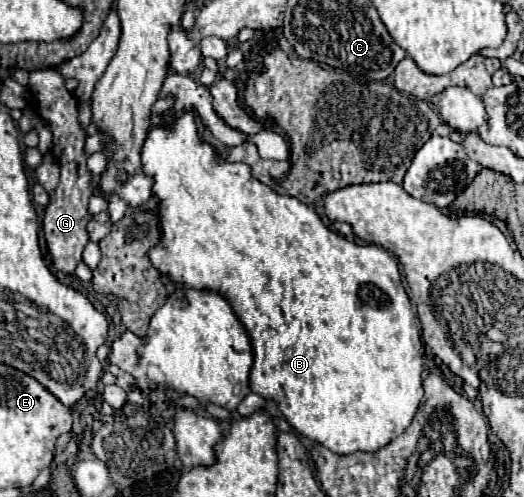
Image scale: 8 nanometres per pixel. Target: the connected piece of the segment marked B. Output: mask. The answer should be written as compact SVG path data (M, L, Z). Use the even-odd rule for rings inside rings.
M191 111L179 115L171 123L171 127L155 127L143 145L141 161L147 175L155 177L153 193L161 199L159 205L159 217L163 225L163 237L155 249L151 249L149 259L151 263L165 275L169 275L173 281L185 283L193 289L211 289L221 293L227 303L233 307L237 319L247 329L247 335L251 339L253 347L253 367L249 375L251 391L259 393L265 399L271 399L279 405L281 413L289 421L289 425L301 433L303 437L331 449L337 455L351 455L355 451L375 453L387 443L391 443L395 437L399 437L411 423L411 419L417 413L417 407L423 397L421 387L421 373L423 373L423 341L417 327L417 317L413 313L411 301L405 293L405 287L401 285L401 273L397 269L395 257L377 245L357 245L347 241L335 231L329 231L319 215L309 209L305 203L301 203L295 197L279 197L275 191L271 191L267 185L259 183L251 177L251 169L243 163L225 163L219 161L215 155L215 149L211 145L205 145L201 137L197 135L195 117Z

